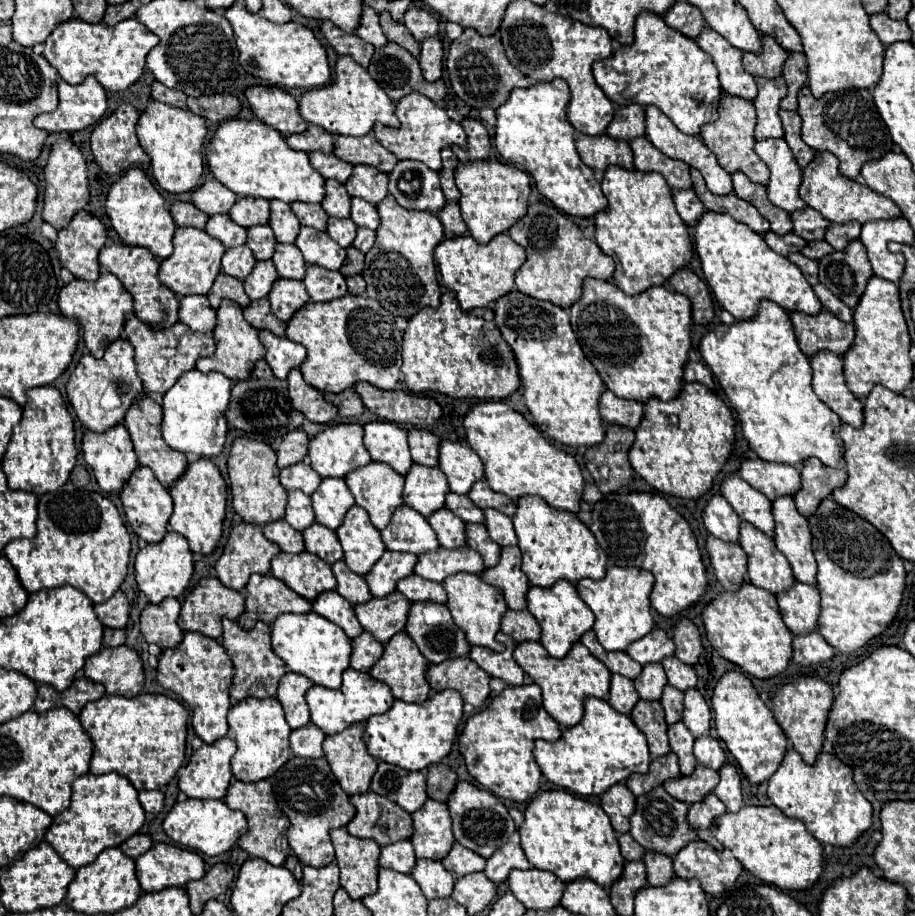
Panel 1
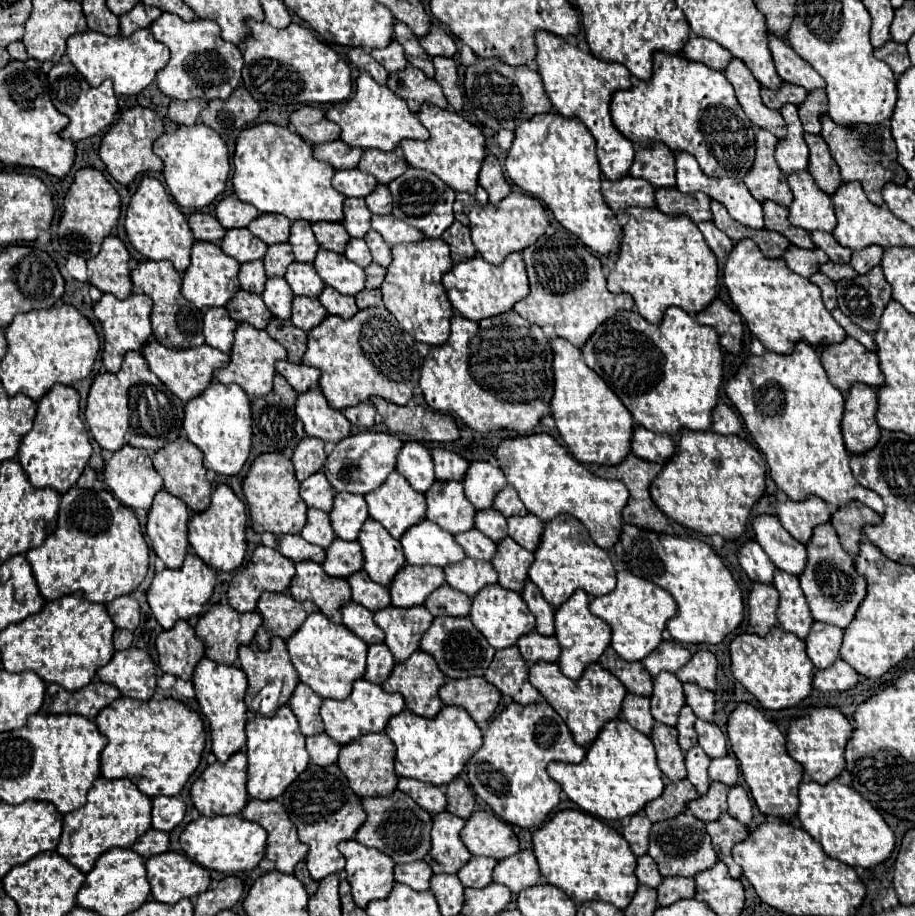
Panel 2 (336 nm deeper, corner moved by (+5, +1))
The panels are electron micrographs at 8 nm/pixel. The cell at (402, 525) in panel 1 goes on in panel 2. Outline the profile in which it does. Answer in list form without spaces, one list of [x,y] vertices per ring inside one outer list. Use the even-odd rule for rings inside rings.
[[[423,519],[409,527],[401,537],[403,553],[411,565],[439,565],[457,563],[465,559],[463,549],[455,543],[453,535],[441,529],[439,525]]]

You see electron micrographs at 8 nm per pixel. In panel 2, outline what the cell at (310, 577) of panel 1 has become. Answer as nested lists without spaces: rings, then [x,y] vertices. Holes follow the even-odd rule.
[[[301,561],[295,569],[297,573],[289,587],[291,597],[297,601],[313,601],[333,623],[341,623],[339,609],[351,601],[349,583],[341,577],[329,577],[321,565],[313,561]]]

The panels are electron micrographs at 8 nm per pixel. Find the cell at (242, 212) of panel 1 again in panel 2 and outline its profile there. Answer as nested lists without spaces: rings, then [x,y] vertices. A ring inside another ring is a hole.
[[[263,213],[247,225],[247,229],[267,245],[287,241],[289,227],[291,221],[285,215],[263,215]]]

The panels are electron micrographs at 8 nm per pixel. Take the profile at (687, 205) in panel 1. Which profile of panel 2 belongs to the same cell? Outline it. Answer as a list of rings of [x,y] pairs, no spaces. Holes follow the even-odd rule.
[[[701,221],[701,223],[697,223],[697,227],[699,227],[699,231],[703,233],[703,237],[705,237],[707,245],[711,247],[711,251],[717,255],[717,259],[719,259],[719,261],[725,261],[727,253],[729,253],[731,247],[733,247],[733,241],[731,241],[723,231],[719,231],[719,229],[713,225],[713,221]]]

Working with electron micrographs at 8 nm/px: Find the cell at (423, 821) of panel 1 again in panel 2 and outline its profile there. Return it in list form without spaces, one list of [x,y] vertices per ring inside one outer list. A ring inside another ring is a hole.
[[[449,811],[433,815],[431,849],[425,855],[433,873],[457,873],[471,859],[471,853],[459,839],[463,825],[465,821]]]

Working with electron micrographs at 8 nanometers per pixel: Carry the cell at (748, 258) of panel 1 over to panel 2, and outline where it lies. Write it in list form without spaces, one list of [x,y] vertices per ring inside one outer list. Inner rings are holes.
[[[741,239],[731,249],[731,255],[727,255],[723,283],[751,335],[757,337],[769,351],[791,353],[795,341],[829,345],[839,343],[845,337],[843,327],[825,309],[819,287],[793,273],[783,259],[767,259],[751,239]]]

